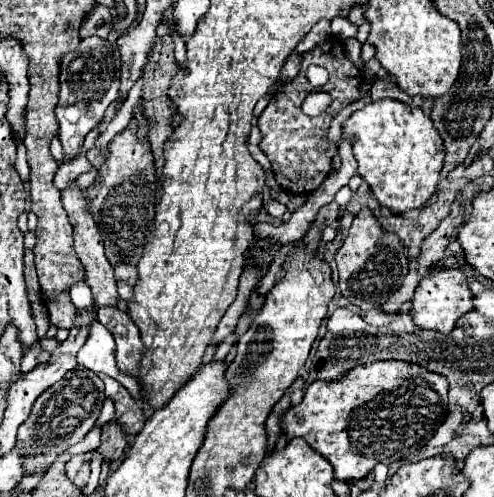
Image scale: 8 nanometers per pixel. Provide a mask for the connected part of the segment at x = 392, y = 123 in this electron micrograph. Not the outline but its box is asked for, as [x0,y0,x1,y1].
[342,98,444,214]

